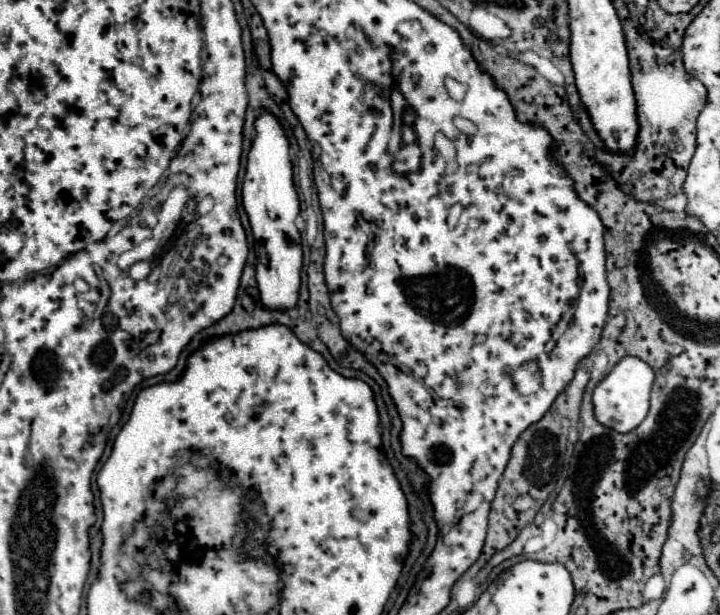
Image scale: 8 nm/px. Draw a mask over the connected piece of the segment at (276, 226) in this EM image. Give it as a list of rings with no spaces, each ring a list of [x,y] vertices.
[[[265,108],[253,122],[255,138],[247,154],[247,172],[241,188],[245,212],[251,222],[257,254],[257,286],[265,308],[293,308],[301,286],[301,236],[295,228],[299,214],[299,196],[293,184],[293,164],[289,156],[289,140],[279,120]]]

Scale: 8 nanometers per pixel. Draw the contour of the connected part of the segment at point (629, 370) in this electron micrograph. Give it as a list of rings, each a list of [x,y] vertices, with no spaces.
[[[625,356],[595,388],[593,392],[593,404],[595,404],[595,416],[601,424],[607,428],[613,428],[617,432],[631,432],[637,428],[643,418],[649,412],[649,394],[655,380],[653,368],[643,362],[637,356]]]

